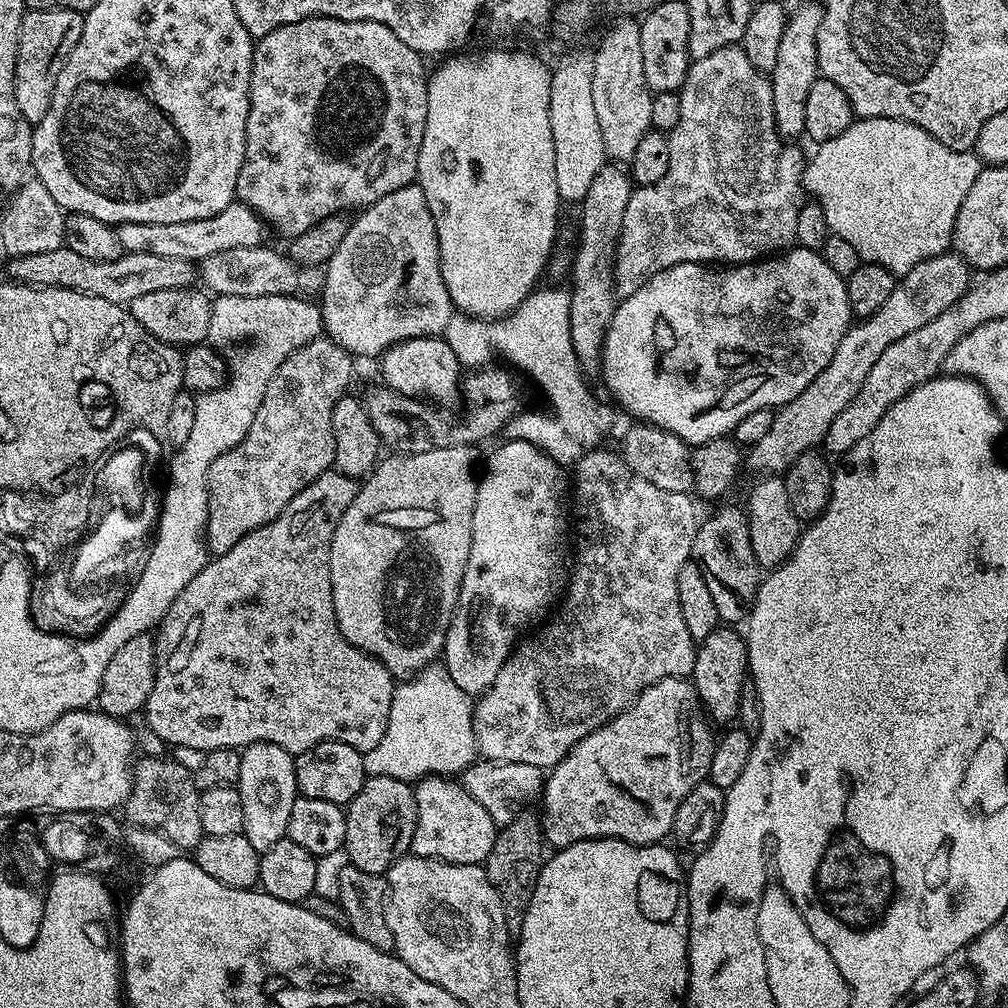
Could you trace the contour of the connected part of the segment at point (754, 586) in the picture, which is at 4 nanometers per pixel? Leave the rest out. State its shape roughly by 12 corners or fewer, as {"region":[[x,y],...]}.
{"region":[[720,508],[692,556],[721,621],[747,621],[762,579],[747,511]]}

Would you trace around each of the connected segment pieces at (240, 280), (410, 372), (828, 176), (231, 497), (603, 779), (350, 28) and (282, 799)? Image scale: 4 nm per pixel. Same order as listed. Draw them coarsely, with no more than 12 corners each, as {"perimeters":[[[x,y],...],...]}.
{"perimeters":[[[269,246],[199,261],[216,296],[316,294],[324,268]],[[410,338],[379,357],[387,387],[459,405],[462,365],[447,340]],[[909,120],[819,145],[804,190],[898,278],[951,247],[984,167]],[[321,334],[278,366],[208,471],[226,554],[336,458],[352,353]],[[691,679],[643,688],[547,773],[545,841],[661,843],[707,777]],[[382,22],[252,49],[236,200],[293,238],[413,183],[429,73]],[[277,744],[240,752],[243,835],[288,835],[296,761]]]}

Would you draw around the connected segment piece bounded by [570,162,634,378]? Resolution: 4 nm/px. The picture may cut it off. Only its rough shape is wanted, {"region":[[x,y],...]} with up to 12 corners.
{"region":[[598,170],[579,205],[570,332],[599,377],[616,314],[616,248],[634,181]]}

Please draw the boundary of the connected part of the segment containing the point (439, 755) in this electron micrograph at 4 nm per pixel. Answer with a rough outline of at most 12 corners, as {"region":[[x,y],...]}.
{"region":[[430,664],[393,687],[365,773],[451,777],[478,759],[473,697]]}

